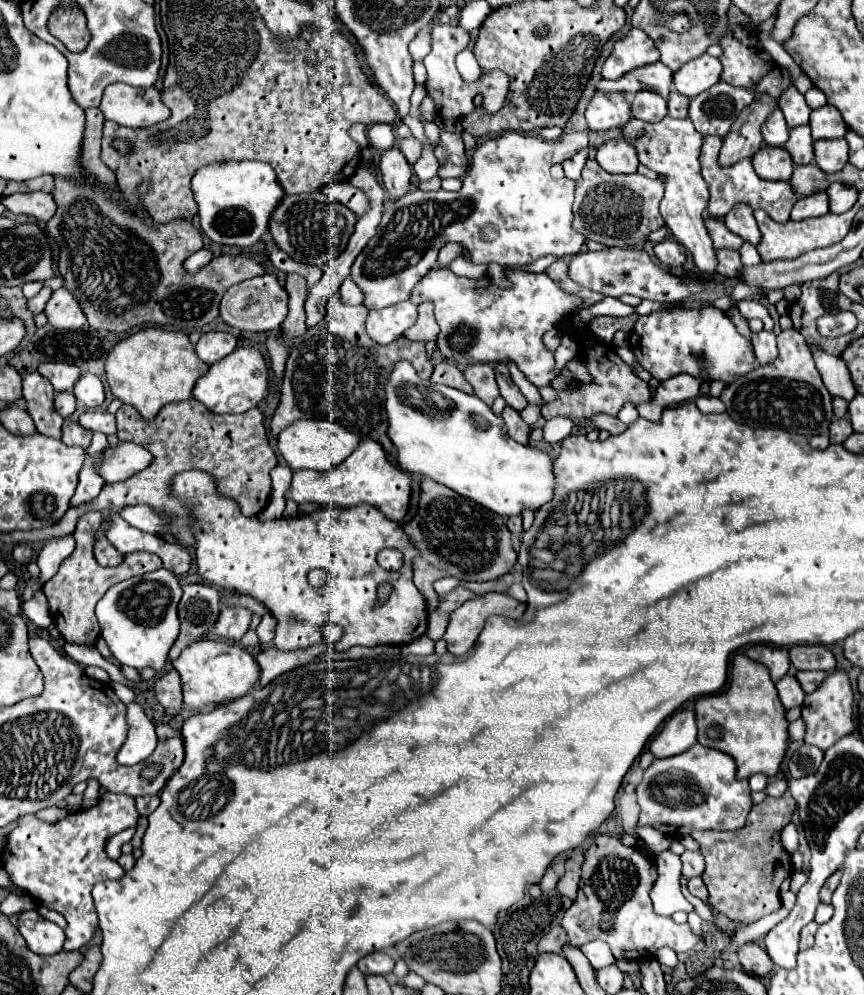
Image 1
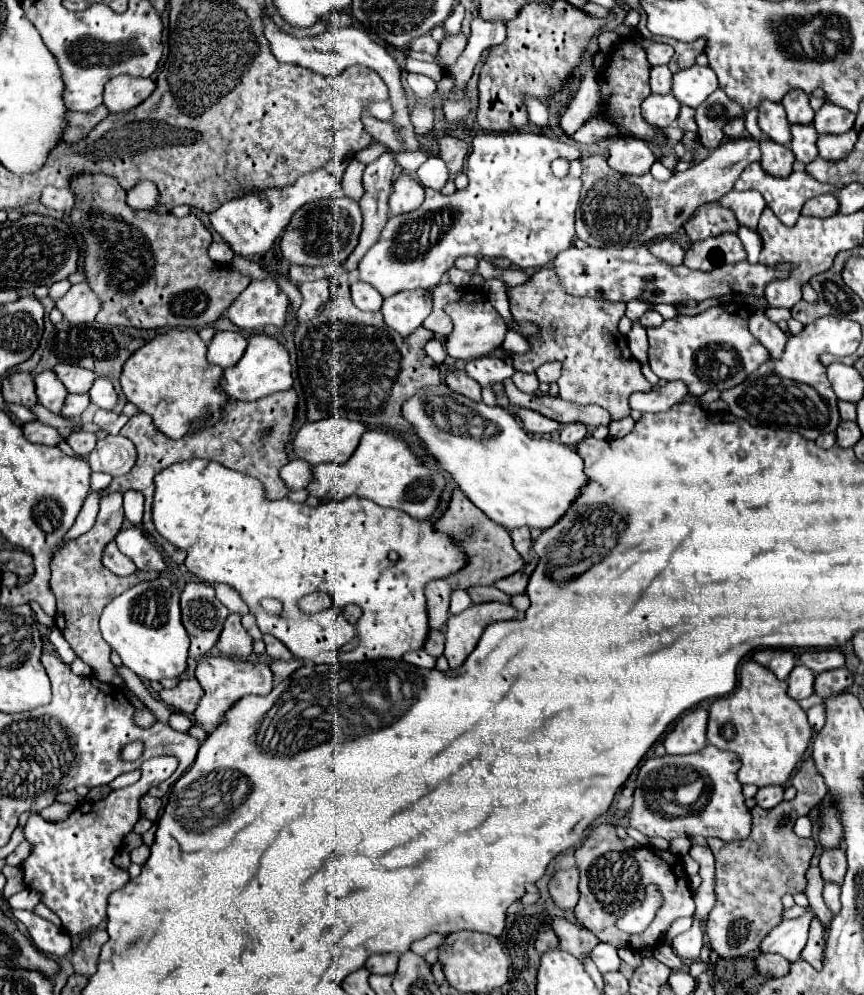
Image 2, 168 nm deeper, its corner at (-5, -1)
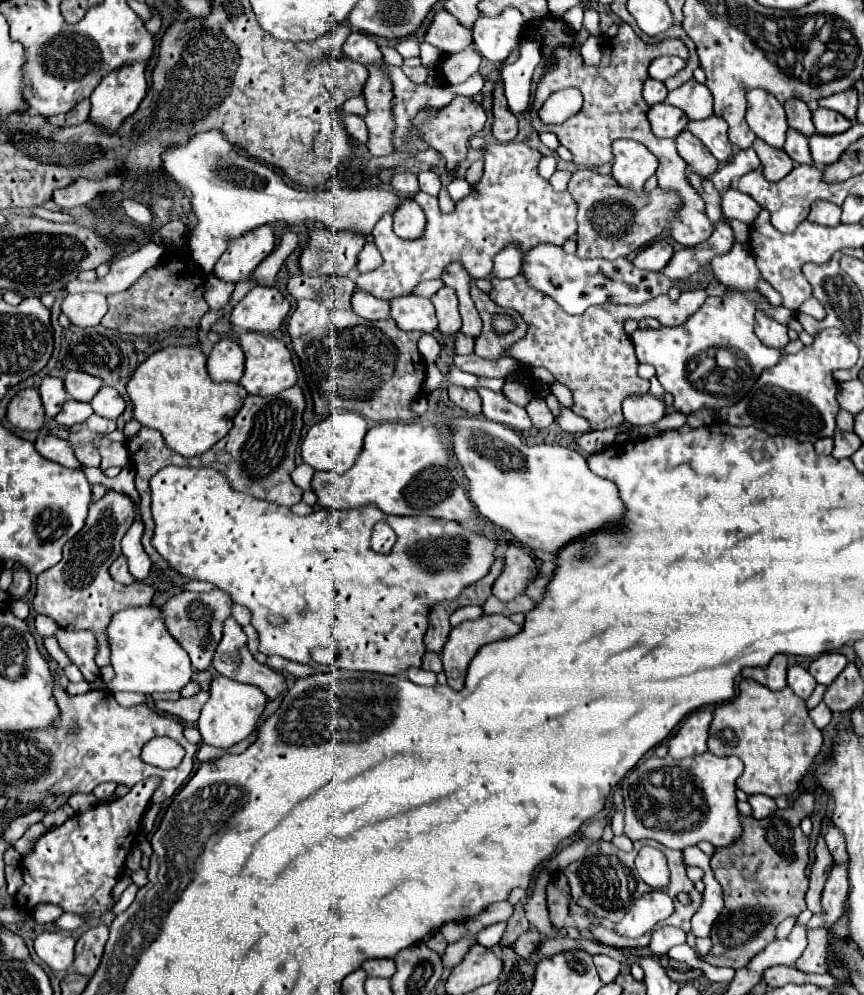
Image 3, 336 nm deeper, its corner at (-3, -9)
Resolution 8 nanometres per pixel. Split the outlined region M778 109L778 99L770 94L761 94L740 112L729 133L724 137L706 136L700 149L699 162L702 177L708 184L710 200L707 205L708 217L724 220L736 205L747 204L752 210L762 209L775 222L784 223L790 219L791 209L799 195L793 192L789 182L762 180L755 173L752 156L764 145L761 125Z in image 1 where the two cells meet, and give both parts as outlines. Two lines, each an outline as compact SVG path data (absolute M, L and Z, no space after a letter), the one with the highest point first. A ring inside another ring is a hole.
M761 94L740 112L729 133L722 137L722 148L718 162L722 166L732 166L745 158L750 158L764 145L761 125L778 109L778 99L770 94Z
M706 136L700 149L699 162L702 177L708 184L710 200L707 205L708 217L724 220L736 205L747 204L752 210L762 209L775 222L784 223L790 219L791 209L799 195L793 192L789 182L762 180L755 173L752 157L736 162L732 166L722 166L718 162L718 154L722 148L722 137Z

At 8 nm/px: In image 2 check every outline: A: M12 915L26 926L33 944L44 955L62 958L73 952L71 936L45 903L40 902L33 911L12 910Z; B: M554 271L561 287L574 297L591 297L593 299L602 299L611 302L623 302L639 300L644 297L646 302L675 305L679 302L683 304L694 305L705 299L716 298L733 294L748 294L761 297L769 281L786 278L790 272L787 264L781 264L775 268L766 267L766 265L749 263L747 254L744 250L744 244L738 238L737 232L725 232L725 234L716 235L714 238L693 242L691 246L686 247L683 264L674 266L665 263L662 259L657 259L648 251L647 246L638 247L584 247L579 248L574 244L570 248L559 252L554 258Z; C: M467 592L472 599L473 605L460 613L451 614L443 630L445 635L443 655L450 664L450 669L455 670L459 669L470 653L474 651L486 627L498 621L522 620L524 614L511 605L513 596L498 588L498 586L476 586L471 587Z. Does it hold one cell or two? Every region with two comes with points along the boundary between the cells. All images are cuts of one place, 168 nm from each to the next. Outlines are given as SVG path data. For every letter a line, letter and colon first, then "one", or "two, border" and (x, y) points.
A: two, border (32, 912), (57, 926), (61, 926)
B: two, border (746, 260), (722, 264), (710, 270), (694, 269), (683, 264)
C: two, border (473, 604), (489, 601), (501, 601), (510, 604)

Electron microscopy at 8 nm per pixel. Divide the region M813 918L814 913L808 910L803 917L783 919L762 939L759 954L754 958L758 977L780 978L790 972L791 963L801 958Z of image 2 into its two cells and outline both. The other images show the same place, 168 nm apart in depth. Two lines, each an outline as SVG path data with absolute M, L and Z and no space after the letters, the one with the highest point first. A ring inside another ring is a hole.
M808 910L803 917L783 919L762 939L759 953L779 955L791 963L799 961L800 953L807 943L809 926L813 918L814 913Z
M759 953L754 958L757 967L757 975L762 978L780 978L790 972L791 962L782 956L775 954Z

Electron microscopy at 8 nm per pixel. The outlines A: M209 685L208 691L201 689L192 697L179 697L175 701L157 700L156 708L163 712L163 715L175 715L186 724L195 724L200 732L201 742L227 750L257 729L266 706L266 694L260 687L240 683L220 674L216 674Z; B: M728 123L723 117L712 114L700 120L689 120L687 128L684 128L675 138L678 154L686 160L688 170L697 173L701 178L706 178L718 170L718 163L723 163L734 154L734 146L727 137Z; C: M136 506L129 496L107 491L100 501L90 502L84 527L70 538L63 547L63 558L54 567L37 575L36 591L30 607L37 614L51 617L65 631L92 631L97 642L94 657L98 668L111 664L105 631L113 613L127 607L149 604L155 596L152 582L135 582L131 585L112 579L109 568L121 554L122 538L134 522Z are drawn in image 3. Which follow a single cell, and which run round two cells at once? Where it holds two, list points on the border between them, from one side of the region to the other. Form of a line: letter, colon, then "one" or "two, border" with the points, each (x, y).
A: two, border (208, 690), (208, 698), (201, 707), (196, 724)
B: two, border (686, 128), (703, 145), (718, 162)
C: one

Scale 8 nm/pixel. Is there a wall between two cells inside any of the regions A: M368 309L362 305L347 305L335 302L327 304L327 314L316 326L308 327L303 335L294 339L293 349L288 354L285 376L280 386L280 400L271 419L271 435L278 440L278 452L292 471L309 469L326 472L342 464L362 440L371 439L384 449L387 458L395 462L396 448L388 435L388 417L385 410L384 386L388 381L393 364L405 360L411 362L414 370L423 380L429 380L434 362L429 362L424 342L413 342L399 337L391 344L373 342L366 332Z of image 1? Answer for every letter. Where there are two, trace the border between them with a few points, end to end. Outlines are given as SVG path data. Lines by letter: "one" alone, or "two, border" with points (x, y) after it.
A: two, border (277, 438), (277, 435), (294, 419), (307, 417), (328, 418), (343, 424), (360, 440)

